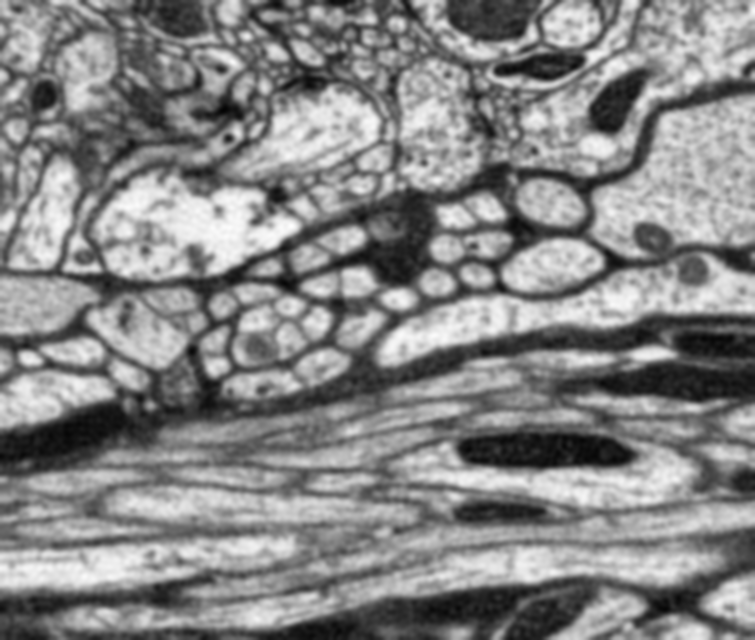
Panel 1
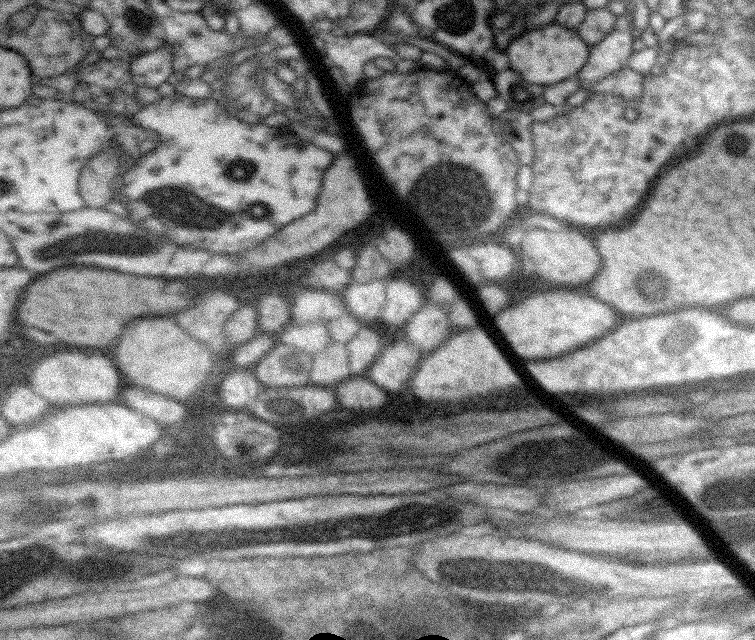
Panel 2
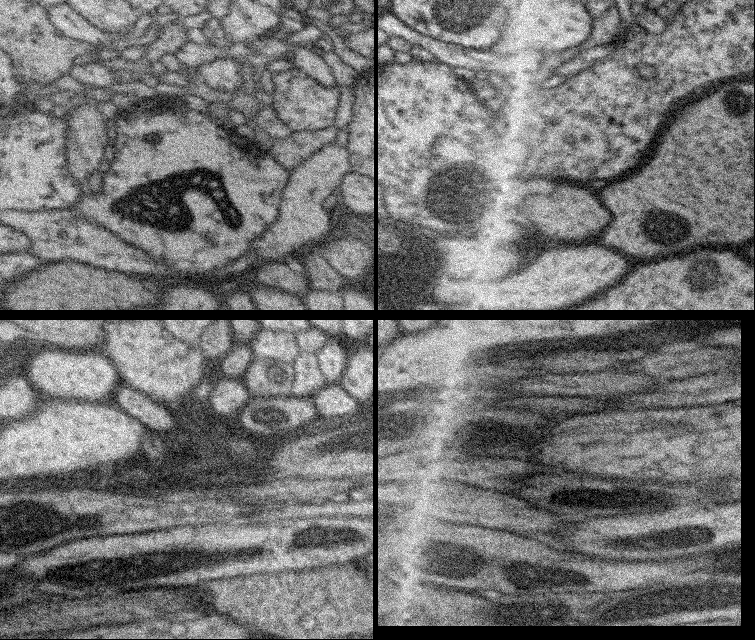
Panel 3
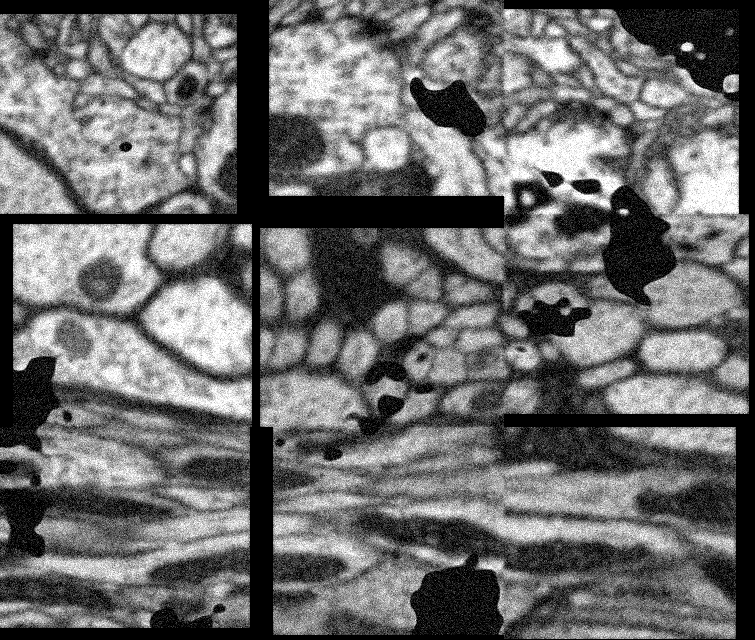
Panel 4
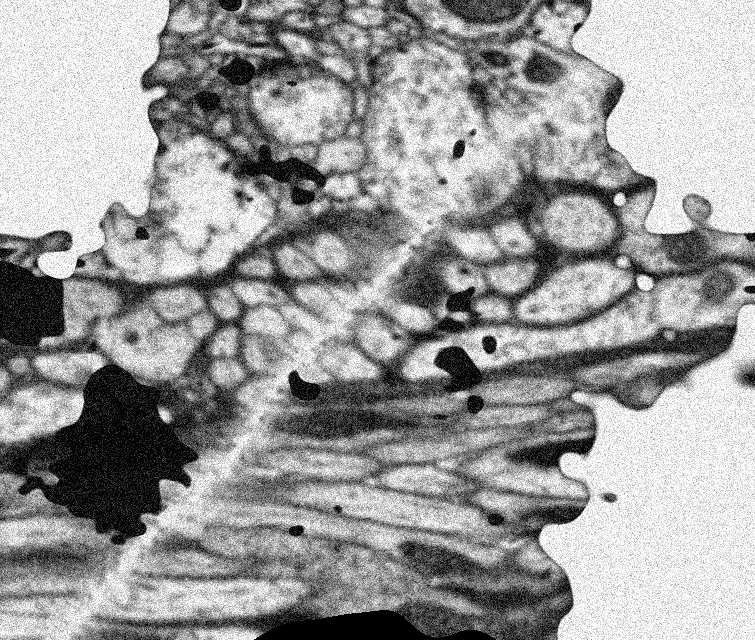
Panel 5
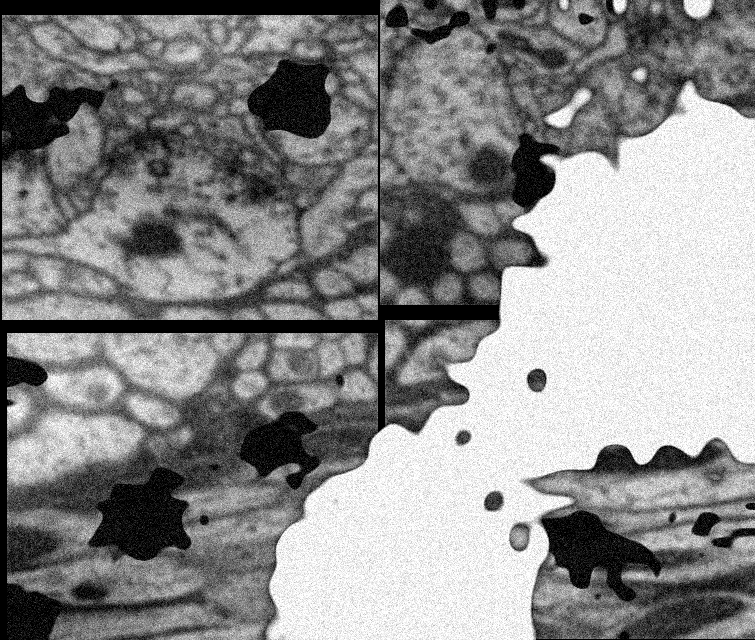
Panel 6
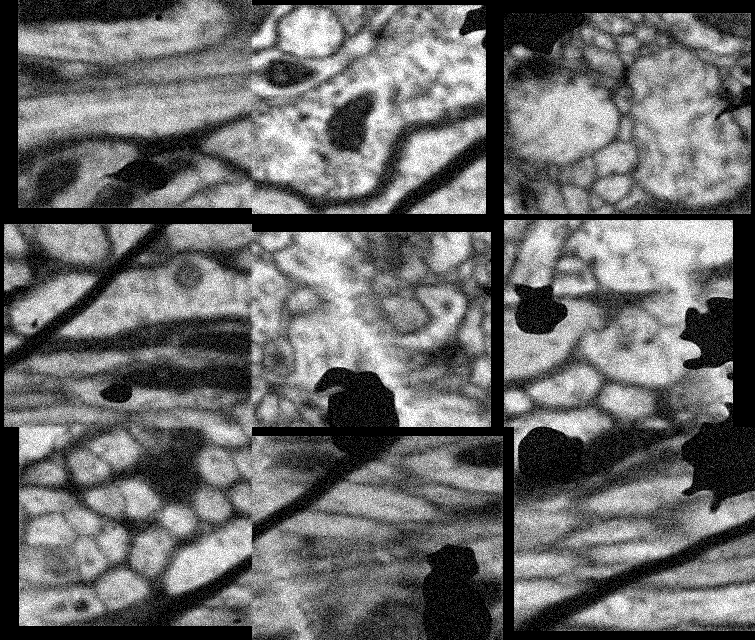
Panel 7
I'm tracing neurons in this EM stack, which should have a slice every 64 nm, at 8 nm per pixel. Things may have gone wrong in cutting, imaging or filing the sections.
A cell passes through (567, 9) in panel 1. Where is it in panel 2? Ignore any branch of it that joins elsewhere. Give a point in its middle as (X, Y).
(548, 55)

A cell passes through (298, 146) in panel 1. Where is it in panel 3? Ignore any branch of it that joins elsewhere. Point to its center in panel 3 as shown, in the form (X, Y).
(301, 101)

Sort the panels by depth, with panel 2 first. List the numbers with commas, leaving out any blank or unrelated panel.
2, 4, 3, 6, 5, 7, 1

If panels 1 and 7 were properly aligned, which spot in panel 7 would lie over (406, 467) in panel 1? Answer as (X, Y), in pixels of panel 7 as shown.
(392, 463)

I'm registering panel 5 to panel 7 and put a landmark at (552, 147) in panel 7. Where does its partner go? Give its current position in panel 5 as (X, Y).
(282, 135)

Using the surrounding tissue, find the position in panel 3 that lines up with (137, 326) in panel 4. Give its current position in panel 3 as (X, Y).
(633, 274)

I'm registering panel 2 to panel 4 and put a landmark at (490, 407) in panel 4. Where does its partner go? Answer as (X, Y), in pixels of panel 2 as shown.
(280, 409)

